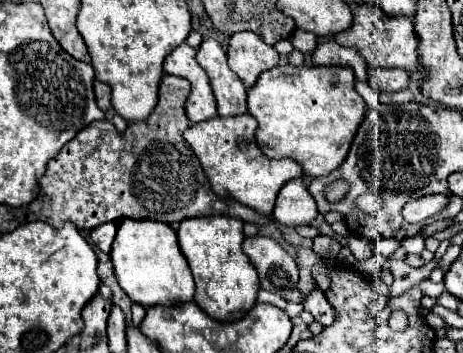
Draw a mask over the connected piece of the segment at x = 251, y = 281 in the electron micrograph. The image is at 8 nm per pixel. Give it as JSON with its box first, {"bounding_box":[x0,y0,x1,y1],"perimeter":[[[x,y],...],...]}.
{"bounding_box":[178,215,260,323],"perimeter":[[[212,215],[194,217],[190,221],[180,223],[178,227],[178,243],[184,257],[188,259],[196,281],[194,301],[206,315],[222,323],[234,323],[246,311],[250,311],[256,303],[256,295],[260,289],[258,273],[242,253],[242,225],[242,219]]]}

